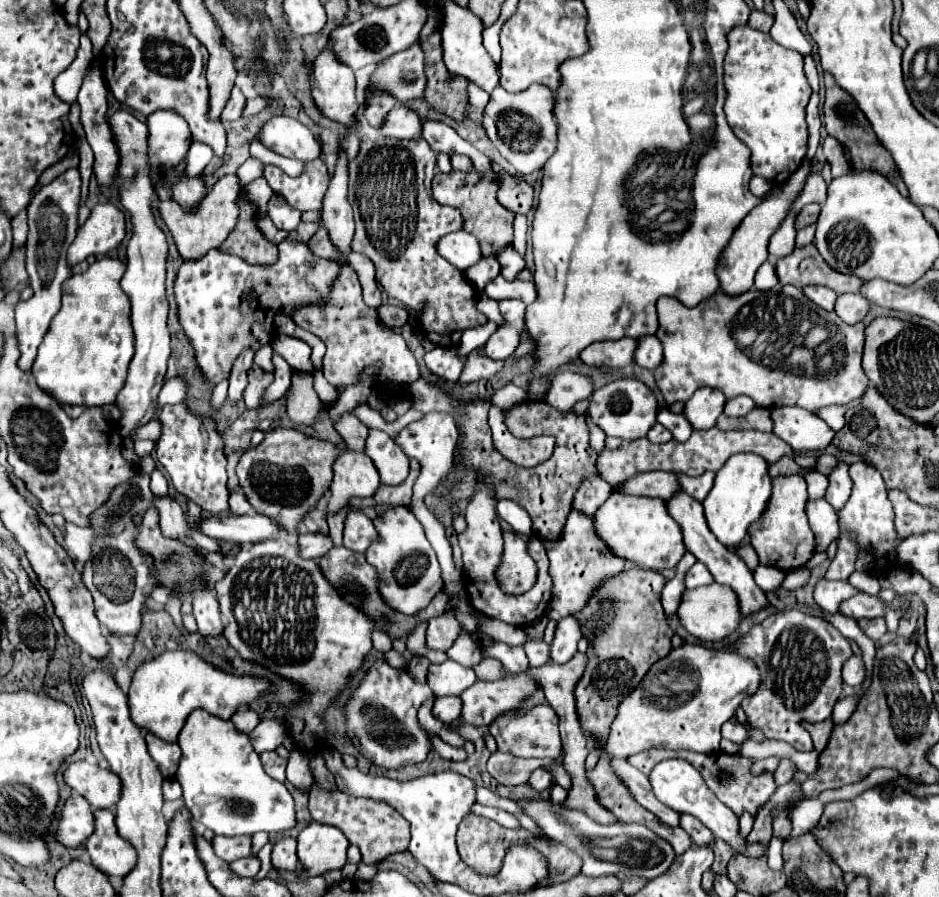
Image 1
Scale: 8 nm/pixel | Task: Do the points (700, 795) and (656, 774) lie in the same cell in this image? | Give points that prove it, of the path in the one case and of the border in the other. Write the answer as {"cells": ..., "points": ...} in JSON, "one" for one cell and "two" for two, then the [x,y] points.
{"cells":"one","points":[[696,807],[677,800]]}

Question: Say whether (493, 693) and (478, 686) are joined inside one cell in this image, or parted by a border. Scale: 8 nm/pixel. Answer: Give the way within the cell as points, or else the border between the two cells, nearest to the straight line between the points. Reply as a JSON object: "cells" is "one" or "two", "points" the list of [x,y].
{"cells":"one","points":[[486,691]]}

